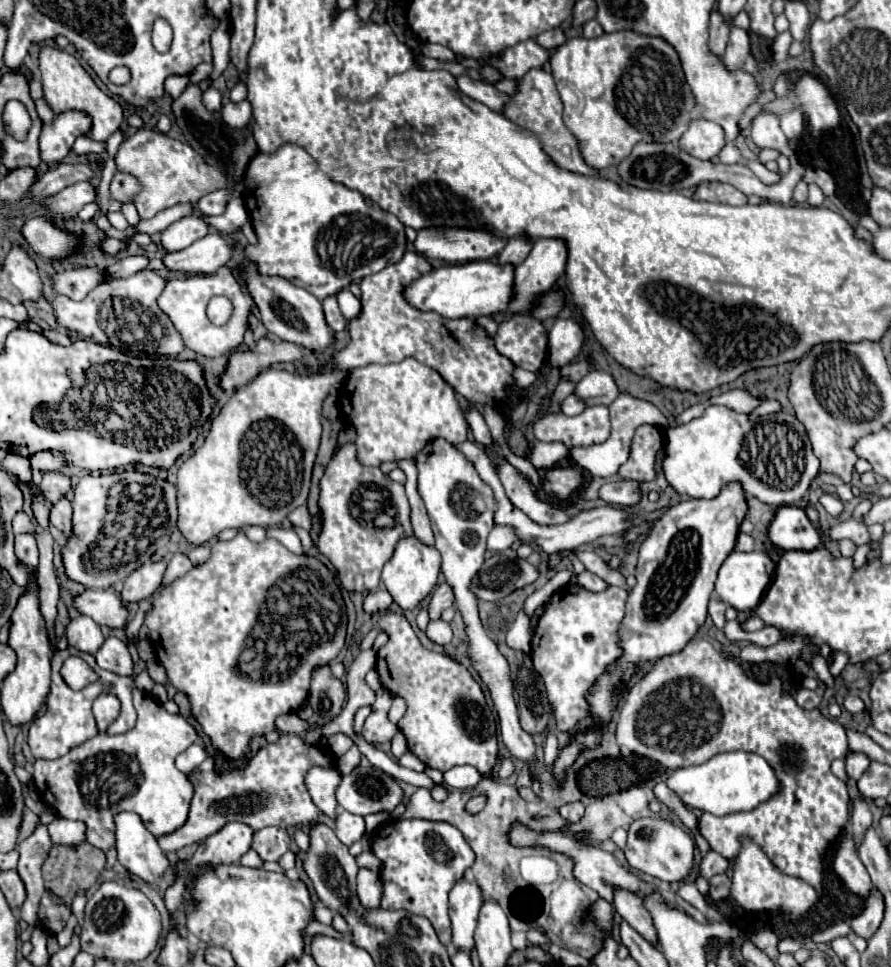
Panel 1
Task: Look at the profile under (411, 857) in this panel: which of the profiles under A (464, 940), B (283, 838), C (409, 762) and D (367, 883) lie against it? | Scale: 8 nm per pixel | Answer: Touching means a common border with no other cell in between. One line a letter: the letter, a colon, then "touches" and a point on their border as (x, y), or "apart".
A: touches (447, 909)
B: apart
C: apart
D: touches (382, 889)

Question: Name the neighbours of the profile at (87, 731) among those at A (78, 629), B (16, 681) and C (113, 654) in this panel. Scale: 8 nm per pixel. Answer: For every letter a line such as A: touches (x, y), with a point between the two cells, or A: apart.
A: touches (80, 650)
B: touches (51, 674)
C: touches (107, 669)

